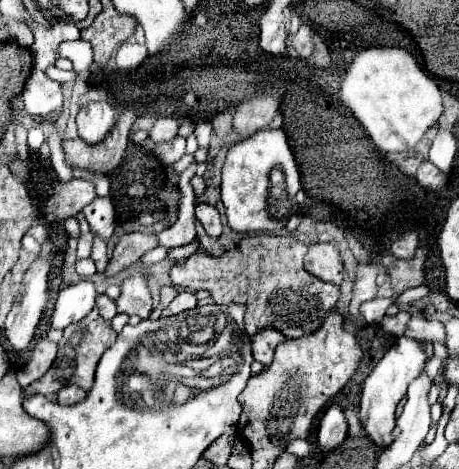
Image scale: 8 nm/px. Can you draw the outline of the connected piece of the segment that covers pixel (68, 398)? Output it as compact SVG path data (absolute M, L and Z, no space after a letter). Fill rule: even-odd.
M67 385L67 387L63 387L63 389L57 393L57 401L59 401L61 405L75 405L75 403L83 401L85 395L87 395L87 391L83 391L83 389L75 387L75 385Z

